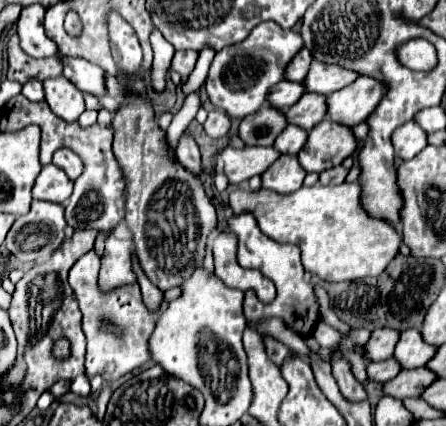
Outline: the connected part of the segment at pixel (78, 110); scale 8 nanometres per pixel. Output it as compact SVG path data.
M65 76L45 80L45 100L53 114L65 122L77 122L77 118L85 112L83 92L75 88L75 84L71 84Z

